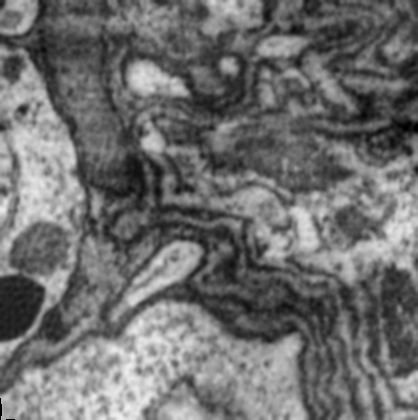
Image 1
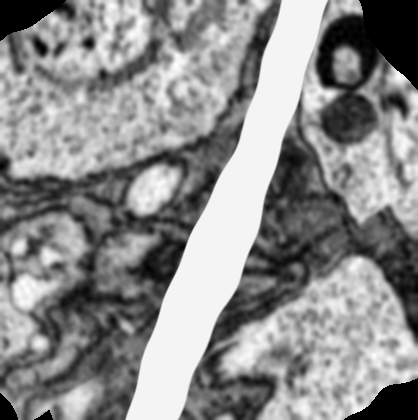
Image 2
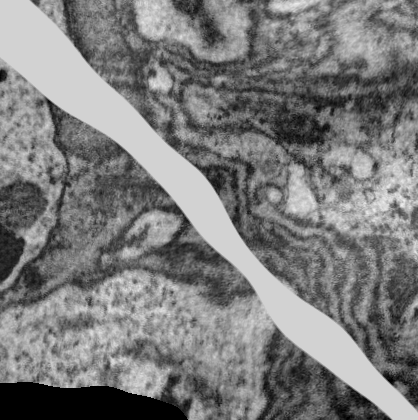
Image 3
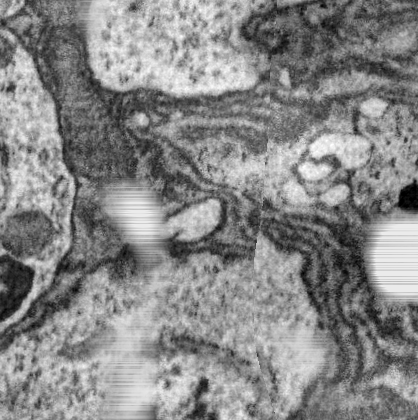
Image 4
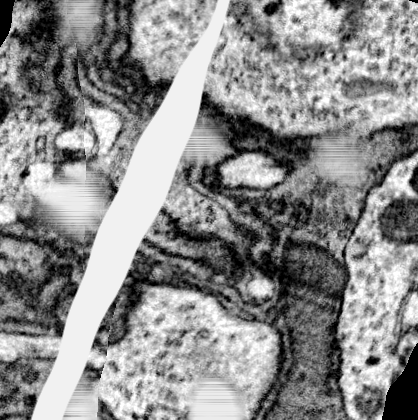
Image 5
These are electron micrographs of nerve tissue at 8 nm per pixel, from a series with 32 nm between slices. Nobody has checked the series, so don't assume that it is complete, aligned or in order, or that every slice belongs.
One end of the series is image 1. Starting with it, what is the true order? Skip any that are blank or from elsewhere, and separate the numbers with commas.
1, 3, 5, 4, 2

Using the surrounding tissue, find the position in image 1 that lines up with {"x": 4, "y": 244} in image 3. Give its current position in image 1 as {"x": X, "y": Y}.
{"x": 26, "y": 293}

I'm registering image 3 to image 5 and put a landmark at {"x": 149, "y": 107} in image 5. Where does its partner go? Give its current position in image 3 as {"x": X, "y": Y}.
{"x": 263, "y": 228}

